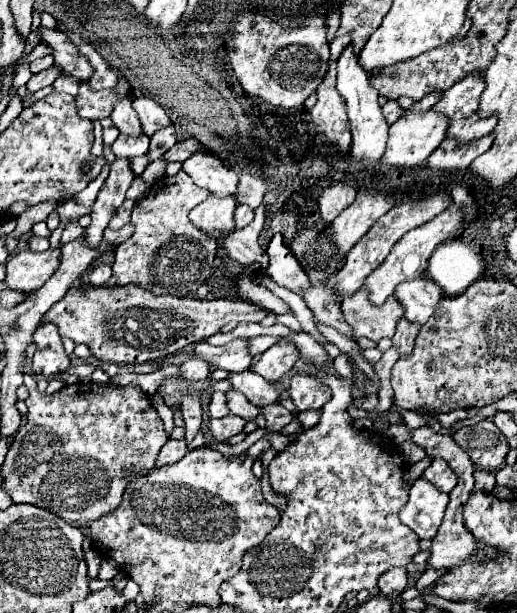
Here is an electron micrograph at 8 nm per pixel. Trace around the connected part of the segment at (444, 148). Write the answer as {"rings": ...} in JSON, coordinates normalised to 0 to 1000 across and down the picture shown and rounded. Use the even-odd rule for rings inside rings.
{"rings":[[[956,217],[917,227],[917,230],[882,230],[863,223],[851,240],[828,256],[828,272],[836,279],[890,279],[901,276],[925,253],[940,250],[952,240]]]}

